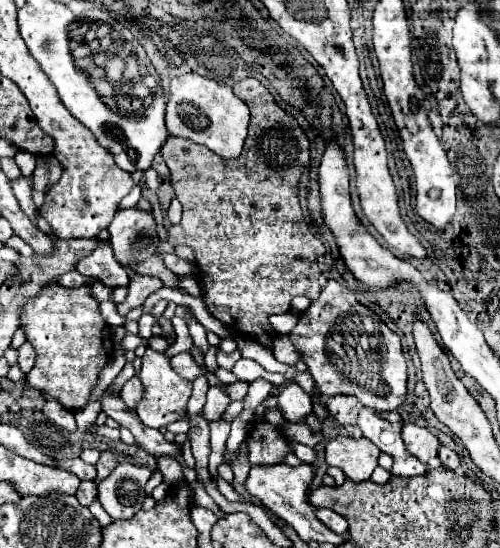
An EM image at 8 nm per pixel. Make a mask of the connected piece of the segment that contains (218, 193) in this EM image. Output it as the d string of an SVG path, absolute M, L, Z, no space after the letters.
M243 79L239 81L237 85L233 85L233 93L247 103L249 111L251 111L251 123L249 123L249 135L245 139L245 147L243 147L243 153L233 160L224 160L215 153L211 153L207 147L201 147L189 139L181 139L181 137L173 137L169 135L163 149L161 149L161 155L167 165L169 165L169 171L171 171L171 183L173 183L173 189L175 189L175 195L177 199L181 201L183 205L183 219L179 225L171 225L169 229L169 243L171 245L189 245L193 247L195 251L195 259L197 259L197 265L199 265L199 275L205 283L205 299L203 299L206 309L211 311L221 323L229 326L230 329L236 331L237 334L251 335L257 343L265 345L265 347L271 347L273 345L273 337L275 337L275 331L269 327L269 321L267 317L271 313L287 313L289 311L289 305L291 305L291 299L295 295L307 295L307 297L319 297L321 293L321 285L319 285L319 277L321 277L321 269L319 269L319 257L325 255L325 245L311 233L305 217L303 217L303 209L301 209L301 203L299 203L299 179L305 171L309 171L309 139L305 135L305 131L301 129L301 125L297 123L295 117L291 117L289 113L283 111L283 107L273 99L273 95L269 93L269 89L265 85L261 85L257 79Z

